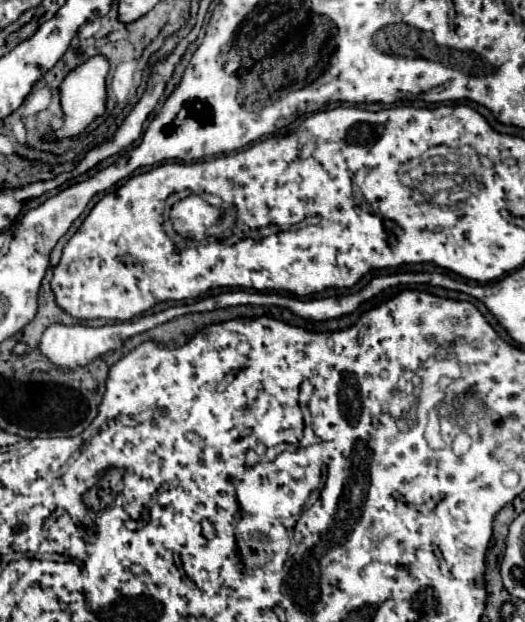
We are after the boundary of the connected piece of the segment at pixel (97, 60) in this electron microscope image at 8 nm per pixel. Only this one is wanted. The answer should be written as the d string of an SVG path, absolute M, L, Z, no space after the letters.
M92 57L84 65L76 67L62 83L60 87L60 99L62 99L62 109L66 115L66 125L50 133L52 137L72 137L82 133L98 115L104 113L104 103L106 103L106 87L104 87L104 77L108 73L108 61L104 57Z

